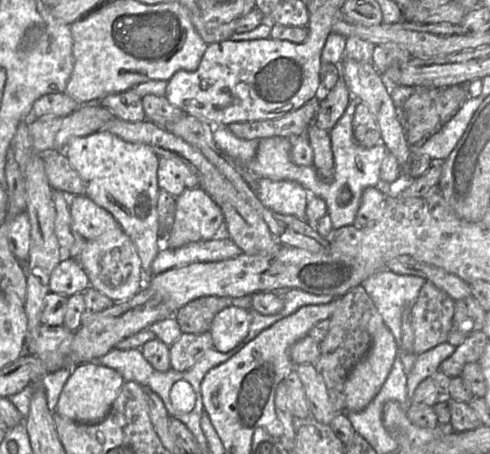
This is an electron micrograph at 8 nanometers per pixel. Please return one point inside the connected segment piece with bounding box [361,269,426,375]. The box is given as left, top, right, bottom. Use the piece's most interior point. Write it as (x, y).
(391, 293)

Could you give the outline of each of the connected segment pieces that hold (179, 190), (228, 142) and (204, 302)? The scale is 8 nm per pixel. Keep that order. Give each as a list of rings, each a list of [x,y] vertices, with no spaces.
[[[169,158],[159,159],[157,179],[159,188],[175,198],[198,185],[196,176],[187,165]]]
[[[215,126],[213,140],[221,152],[239,167],[246,167],[255,154],[260,139],[246,140],[236,137],[227,126]]]
[[[245,295],[239,298],[200,297],[190,301],[176,311],[174,318],[182,333],[202,334],[209,331],[217,313],[231,306],[252,309],[252,295]]]

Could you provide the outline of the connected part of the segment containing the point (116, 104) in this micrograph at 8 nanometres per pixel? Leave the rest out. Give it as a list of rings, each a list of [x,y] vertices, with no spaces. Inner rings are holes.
[[[133,90],[106,95],[98,103],[121,120],[141,122],[146,119],[141,97]]]

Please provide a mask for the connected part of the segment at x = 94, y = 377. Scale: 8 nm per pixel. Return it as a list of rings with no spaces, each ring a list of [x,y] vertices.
[[[90,361],[74,366],[66,381],[55,408],[55,412],[72,421],[83,424],[97,424],[105,419],[120,392],[125,380],[112,368],[97,361]]]

